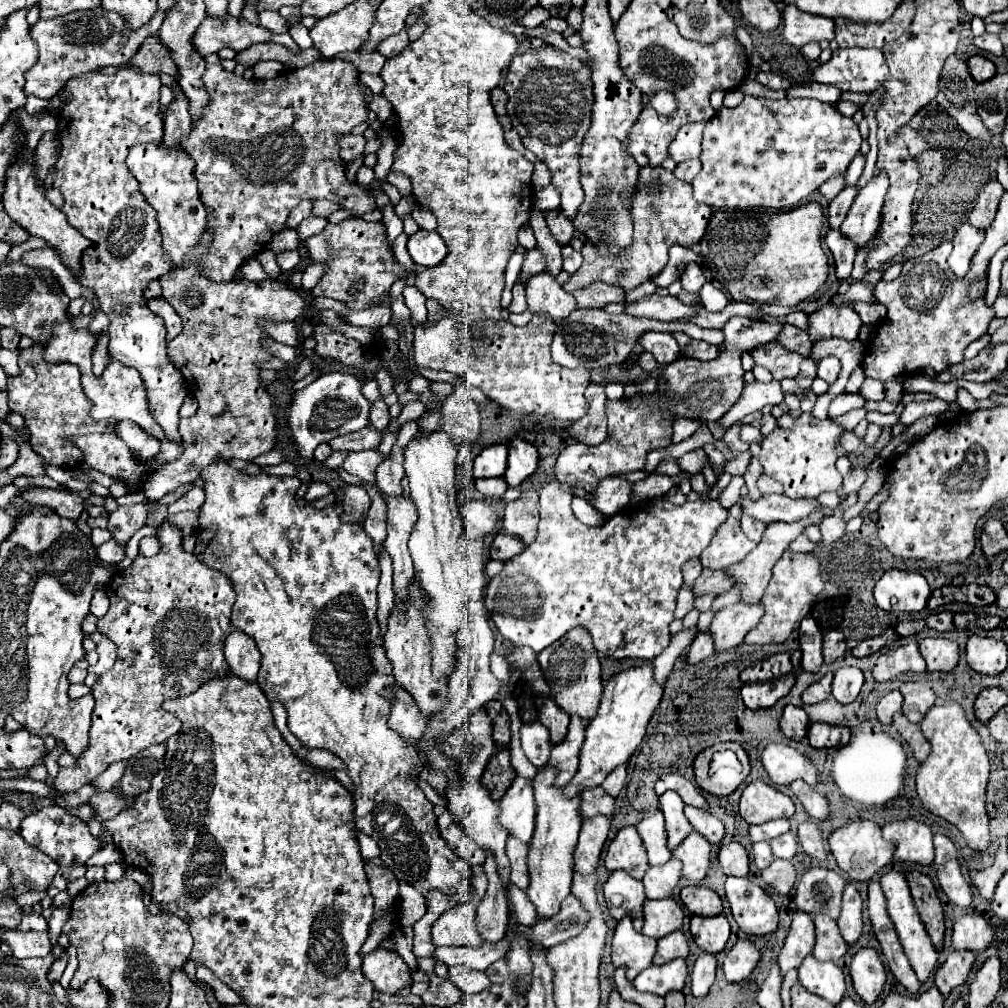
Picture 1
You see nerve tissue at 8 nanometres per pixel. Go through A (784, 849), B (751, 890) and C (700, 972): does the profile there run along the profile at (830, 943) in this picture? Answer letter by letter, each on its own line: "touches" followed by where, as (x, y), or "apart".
A: apart
B: apart
C: apart

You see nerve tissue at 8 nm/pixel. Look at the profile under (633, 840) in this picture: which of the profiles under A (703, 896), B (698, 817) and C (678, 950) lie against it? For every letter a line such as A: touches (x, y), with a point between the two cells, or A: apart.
A: apart
B: apart
C: apart

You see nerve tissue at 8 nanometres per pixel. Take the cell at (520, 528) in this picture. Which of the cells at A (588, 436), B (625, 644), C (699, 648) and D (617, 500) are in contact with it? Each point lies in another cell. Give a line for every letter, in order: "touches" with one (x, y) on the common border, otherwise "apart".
A: apart
B: touches (539, 519)
C: apart
D: apart

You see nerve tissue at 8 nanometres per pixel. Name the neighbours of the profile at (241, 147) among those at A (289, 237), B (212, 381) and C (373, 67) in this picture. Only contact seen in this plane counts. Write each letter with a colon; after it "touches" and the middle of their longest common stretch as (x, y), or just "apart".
A: touches (273, 235)
B: touches (209, 278)
C: touches (348, 62)

